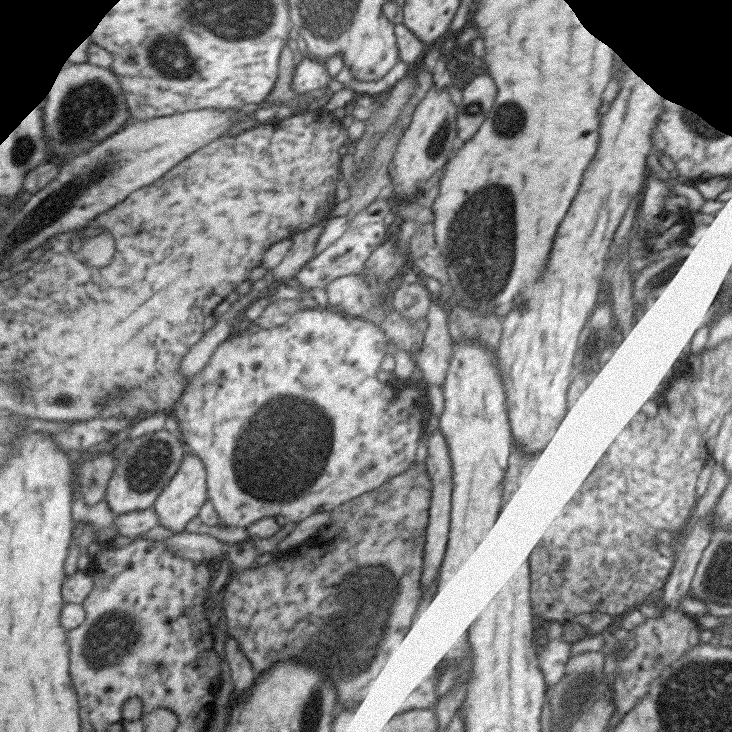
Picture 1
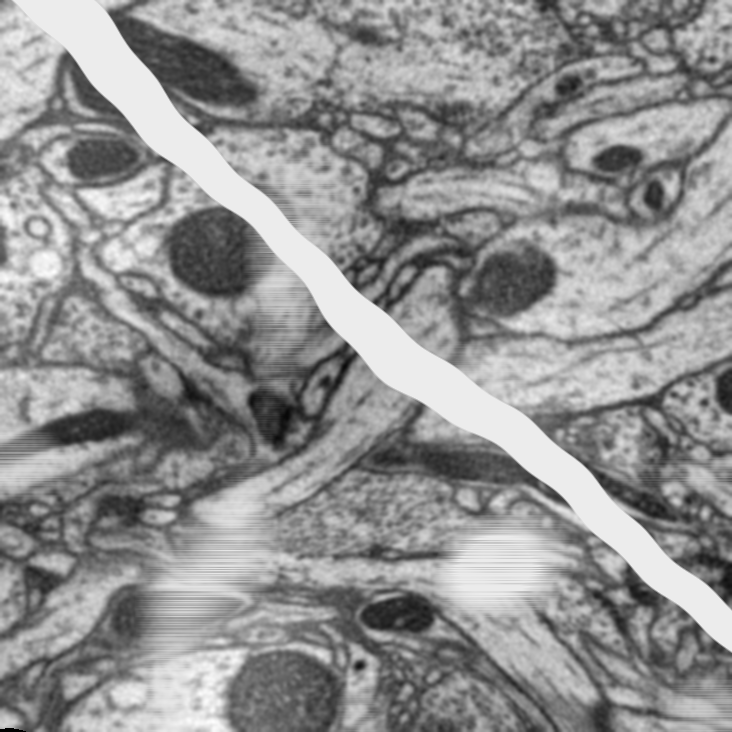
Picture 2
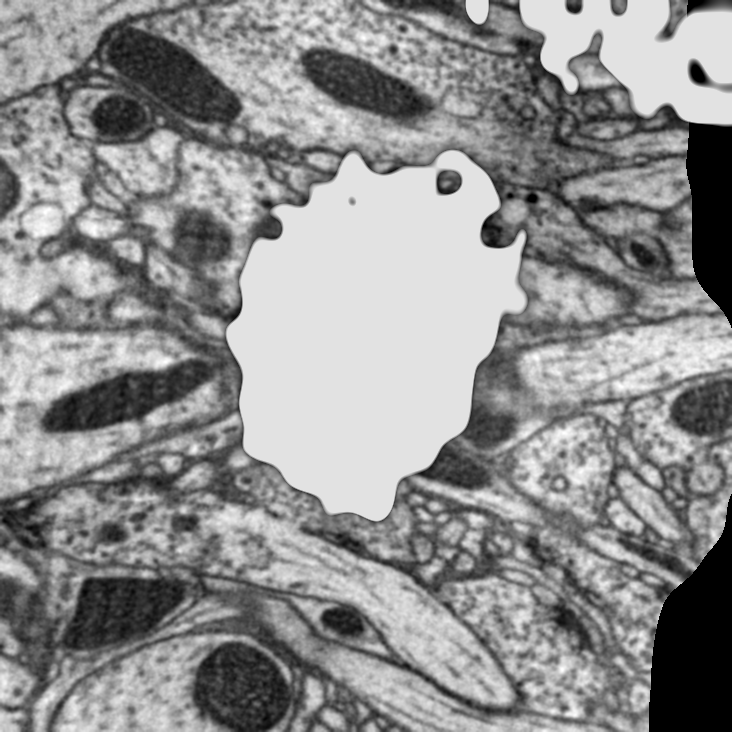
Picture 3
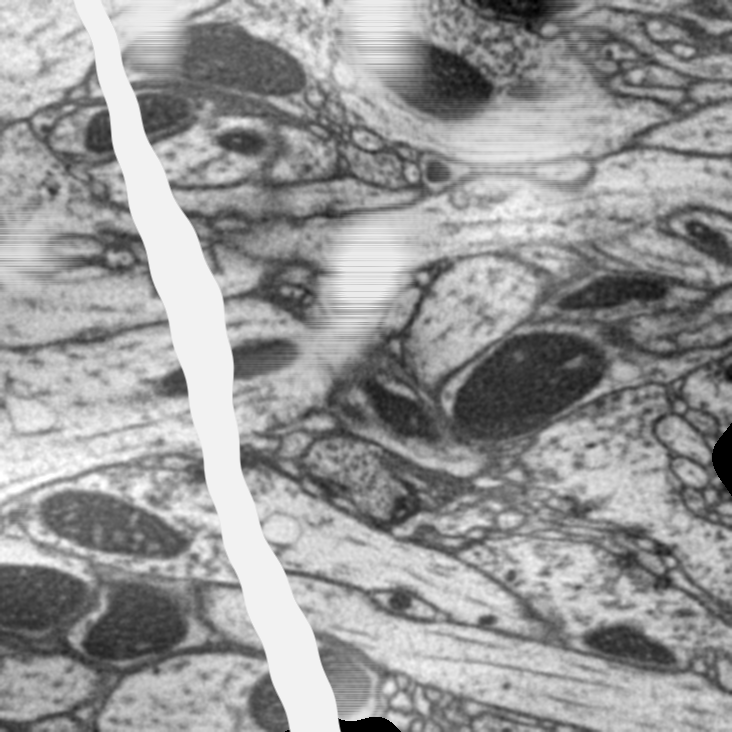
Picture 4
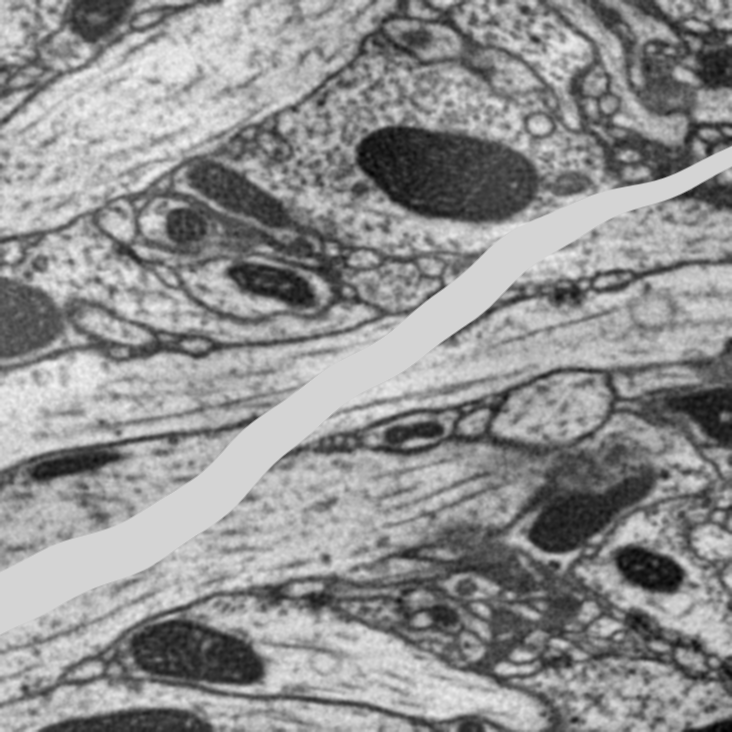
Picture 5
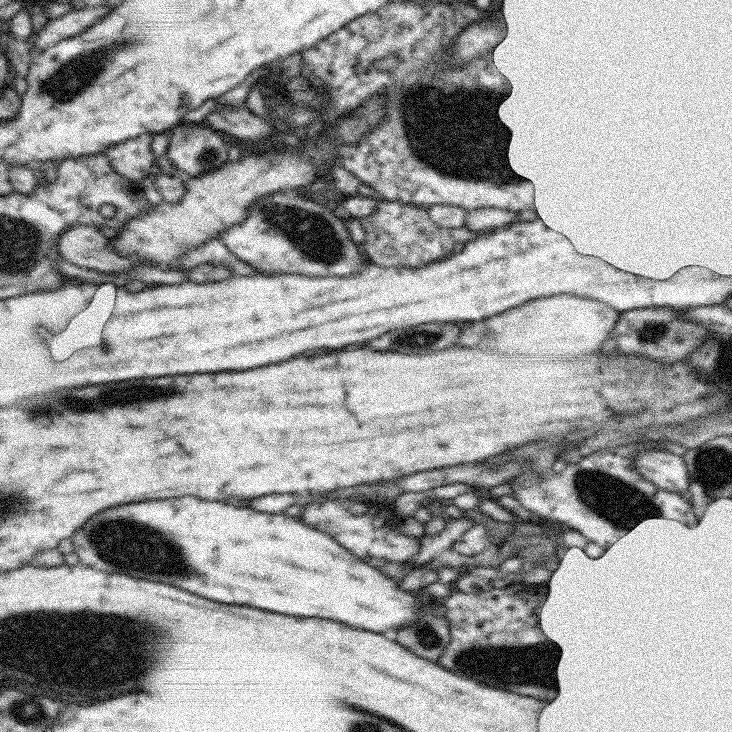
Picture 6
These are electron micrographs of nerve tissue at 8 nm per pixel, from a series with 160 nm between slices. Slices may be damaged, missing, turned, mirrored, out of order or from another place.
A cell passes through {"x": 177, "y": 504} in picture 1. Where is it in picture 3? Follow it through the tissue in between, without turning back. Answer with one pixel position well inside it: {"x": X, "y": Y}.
{"x": 151, "y": 167}

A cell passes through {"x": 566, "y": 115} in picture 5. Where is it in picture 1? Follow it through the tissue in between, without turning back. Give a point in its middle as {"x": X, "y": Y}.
{"x": 198, "y": 36}

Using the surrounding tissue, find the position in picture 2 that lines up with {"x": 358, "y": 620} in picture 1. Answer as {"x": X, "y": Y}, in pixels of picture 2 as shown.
{"x": 123, "y": 439}

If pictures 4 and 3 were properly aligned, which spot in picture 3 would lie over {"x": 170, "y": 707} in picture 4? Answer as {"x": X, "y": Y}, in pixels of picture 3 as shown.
{"x": 137, "y": 695}

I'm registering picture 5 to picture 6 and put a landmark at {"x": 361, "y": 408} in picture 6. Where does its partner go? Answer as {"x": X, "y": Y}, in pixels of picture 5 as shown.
{"x": 385, "y": 495}

